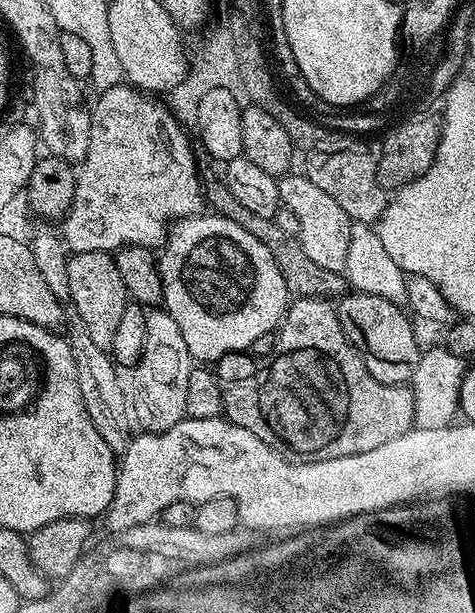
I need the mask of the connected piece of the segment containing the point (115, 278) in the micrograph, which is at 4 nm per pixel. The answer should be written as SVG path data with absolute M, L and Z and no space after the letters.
M79 251L71 254L68 258L68 289L70 303L80 321L84 321L92 342L109 349L112 337L116 337L116 324L120 322L128 302L124 280L116 269L113 254L109 251Z

